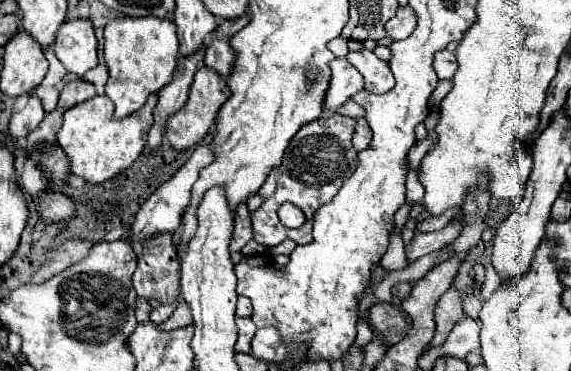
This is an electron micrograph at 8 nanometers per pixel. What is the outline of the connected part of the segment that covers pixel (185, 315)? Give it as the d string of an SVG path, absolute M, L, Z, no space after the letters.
M180 300L180 306L176 308L174 316L170 316L170 320L162 322L162 324L160 324L160 328L162 328L162 330L164 331L172 331L176 330L176 328L184 328L184 326L188 326L191 323L191 310L186 304L186 302L184 302L184 300Z

